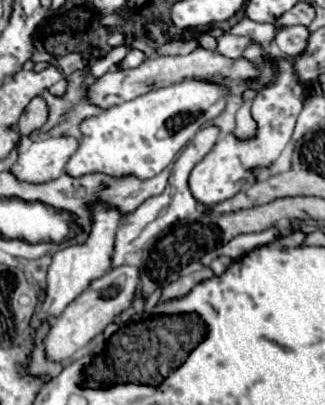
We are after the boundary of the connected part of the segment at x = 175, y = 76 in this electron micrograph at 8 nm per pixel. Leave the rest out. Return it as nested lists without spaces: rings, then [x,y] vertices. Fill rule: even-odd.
[[[196,49],[190,55],[184,57],[154,57],[154,59],[146,59],[140,67],[136,69],[122,69],[122,71],[108,71],[104,77],[100,77],[92,87],[90,87],[90,101],[100,105],[100,107],[114,107],[120,105],[124,101],[136,99],[152,89],[160,89],[172,83],[178,83],[180,79],[186,77],[198,77],[198,79],[220,79],[220,83],[224,83],[226,87],[232,87],[232,95],[240,97],[242,91],[246,87],[256,87],[262,89],[264,85],[268,85],[274,79],[274,71],[272,65],[266,61],[264,71],[254,69],[254,65],[250,65],[246,59],[224,59],[222,55],[216,55],[208,49]]]

